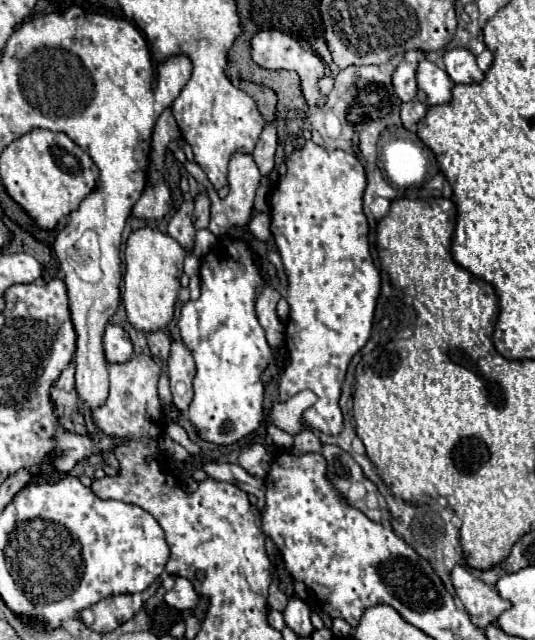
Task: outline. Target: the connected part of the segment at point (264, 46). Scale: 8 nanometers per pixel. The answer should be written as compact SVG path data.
M270 29L270 31L260 31L252 39L252 59L264 67L264 69L292 69L300 75L302 81L302 93L308 101L308 107L322 107L326 103L326 97L318 93L318 79L324 75L324 63L318 55L302 49L302 45L290 37L288 33Z

